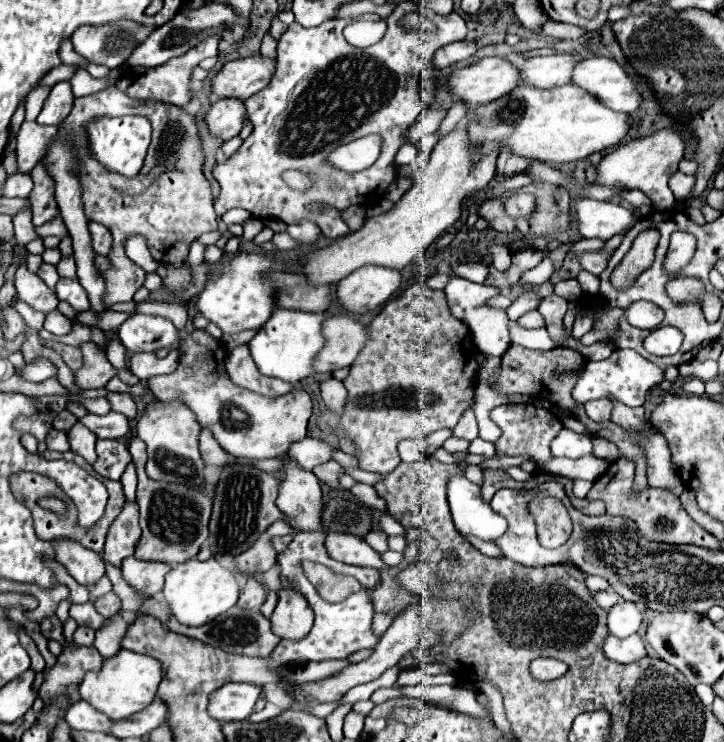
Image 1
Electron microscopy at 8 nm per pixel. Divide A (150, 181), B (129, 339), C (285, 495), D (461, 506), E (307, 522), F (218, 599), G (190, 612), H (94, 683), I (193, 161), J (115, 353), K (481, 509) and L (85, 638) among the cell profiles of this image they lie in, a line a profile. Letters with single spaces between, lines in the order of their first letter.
A I
B
C E
D K
F G
H
J
L

